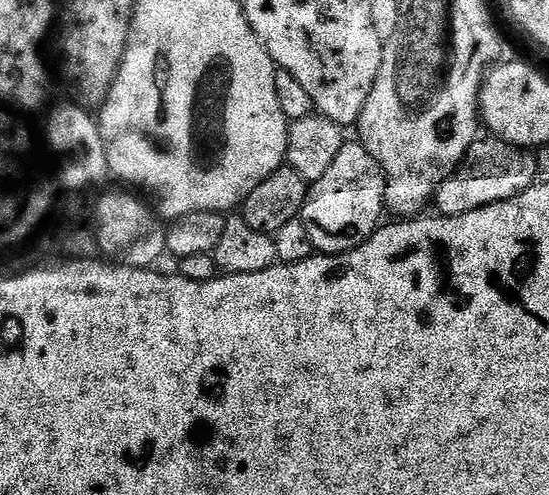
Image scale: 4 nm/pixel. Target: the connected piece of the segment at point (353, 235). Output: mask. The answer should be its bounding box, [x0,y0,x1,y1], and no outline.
[300,142,385,254]

